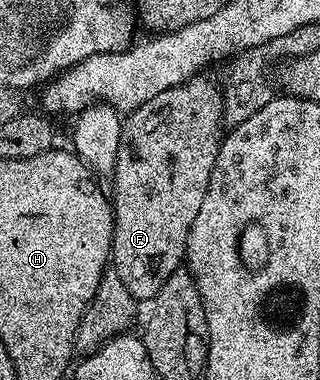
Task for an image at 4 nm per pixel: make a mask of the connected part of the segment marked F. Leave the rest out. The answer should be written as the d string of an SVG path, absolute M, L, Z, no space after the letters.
M208 75L191 77L178 87L170 87L170 91L162 91L162 95L154 95L150 103L142 103L142 107L133 109L123 118L118 159L110 188L114 214L110 265L137 302L148 303L155 299L162 283L166 283L166 279L181 268L188 252L190 227L194 223L194 215L198 215L202 207L202 199L206 199L214 159L218 159L220 142L225 136L224 95L219 84L213 78L211 81Z

